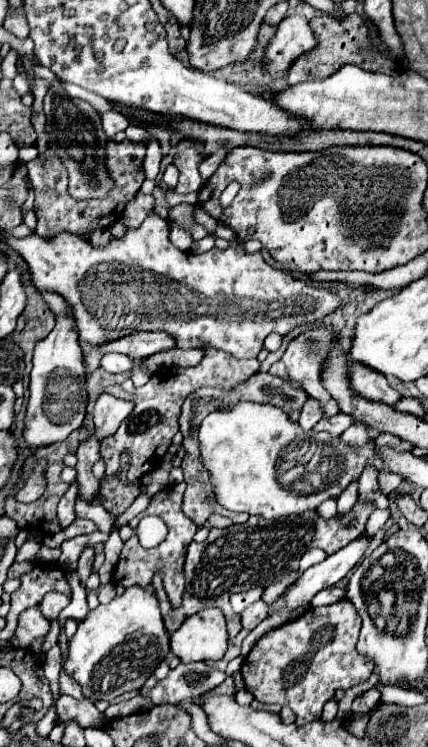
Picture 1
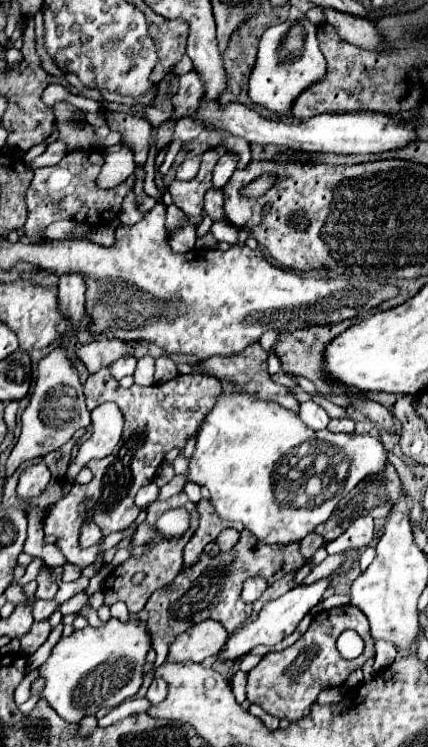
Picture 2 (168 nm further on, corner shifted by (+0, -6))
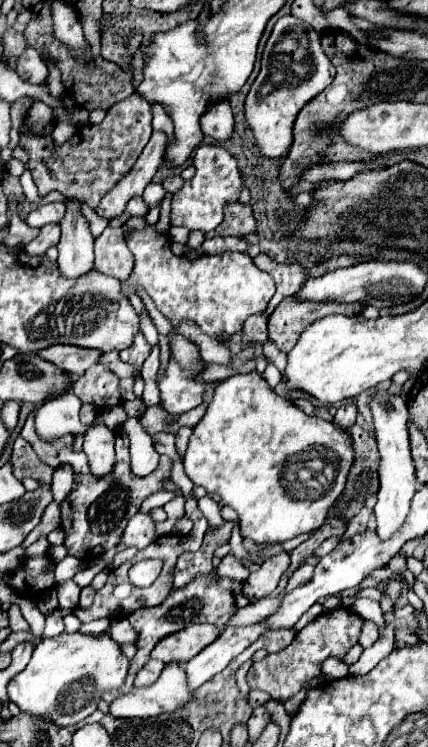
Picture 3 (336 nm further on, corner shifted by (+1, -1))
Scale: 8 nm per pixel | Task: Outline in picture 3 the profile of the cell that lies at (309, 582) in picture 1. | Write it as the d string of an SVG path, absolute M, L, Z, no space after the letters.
M263 622L245 628L225 628L213 644L209 644L189 662L181 664L181 668L187 674L187 686L191 690L197 690L203 682L219 674L235 656L239 656L263 632L265 632Z

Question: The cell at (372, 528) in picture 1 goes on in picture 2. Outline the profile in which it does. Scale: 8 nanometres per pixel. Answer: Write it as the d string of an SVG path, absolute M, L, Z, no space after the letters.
M342 551L342 553L338 553L338 555L328 555L320 565L316 565L316 567L312 569L312 573L310 573L302 583L314 583L318 577L320 577L320 579L322 579L322 577L328 577L328 575L334 573L346 559L348 559L348 551Z

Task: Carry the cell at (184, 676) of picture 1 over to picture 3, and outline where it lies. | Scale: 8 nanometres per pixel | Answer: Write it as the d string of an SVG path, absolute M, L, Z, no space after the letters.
M149 660L139 672L137 672L137 676L135 676L135 686L137 688L143 688L143 686L151 686L157 678L159 678L159 674L161 674L161 670L163 670L163 662L157 662L157 660Z

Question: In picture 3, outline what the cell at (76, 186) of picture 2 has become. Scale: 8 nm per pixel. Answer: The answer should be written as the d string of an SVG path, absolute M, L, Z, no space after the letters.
M131 94L113 104L101 124L79 126L75 136L65 144L55 144L51 134L25 134L25 128L19 128L19 144L29 152L27 168L31 170L41 198L57 190L67 198L81 198L95 208L99 200L131 170L133 162L149 142L151 132L151 106L137 94Z

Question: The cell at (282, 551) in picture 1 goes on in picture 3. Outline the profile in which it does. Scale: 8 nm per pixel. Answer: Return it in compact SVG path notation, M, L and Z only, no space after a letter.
M219 578L217 582L193 582L193 586L187 586L185 590L173 590L161 606L155 606L153 610L137 610L135 614L131 614L129 622L131 622L133 630L137 632L137 642L135 642L137 654L133 656L133 660L129 660L129 672L125 678L127 684L133 684L135 674L149 660L151 650L155 648L155 644L161 638L165 638L173 632L179 632L191 624L203 624L203 622L223 628L229 622L229 618L247 602L249 600L243 596L239 582L229 580L229 578Z

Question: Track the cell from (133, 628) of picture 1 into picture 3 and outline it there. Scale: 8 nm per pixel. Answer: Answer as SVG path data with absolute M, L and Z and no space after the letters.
M59 634L43 638L23 672L9 682L9 700L29 716L43 716L57 726L71 726L95 712L97 702L109 688L121 688L129 660L109 634L99 638L83 634Z

